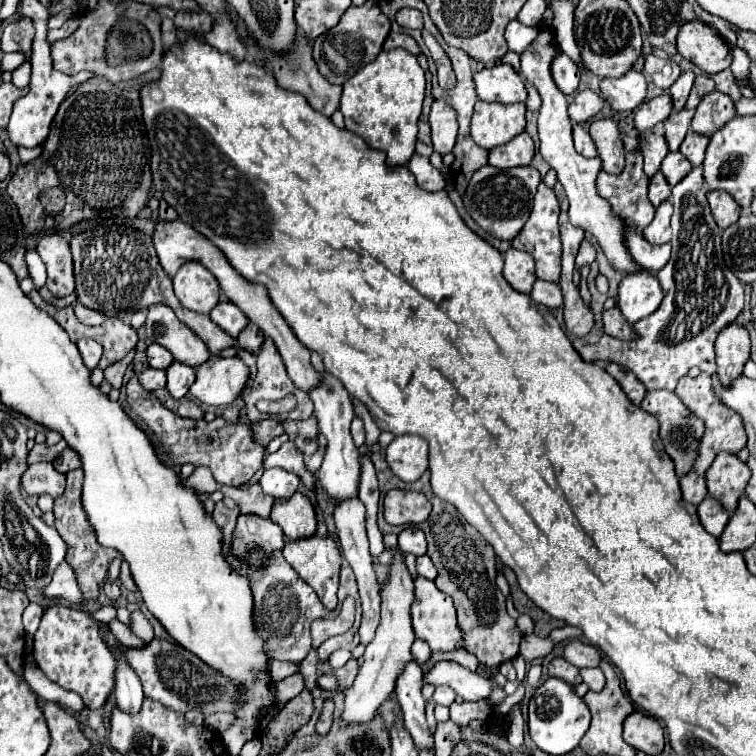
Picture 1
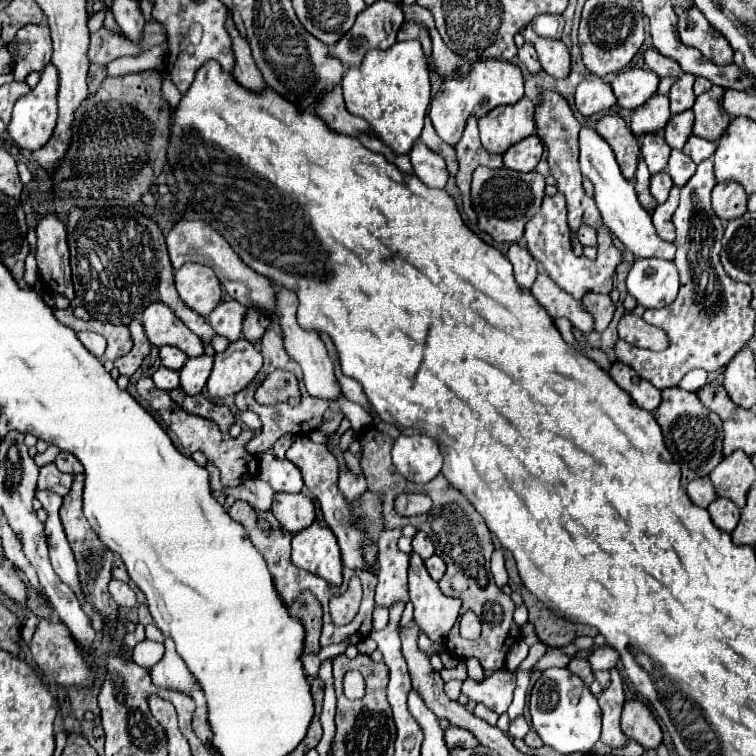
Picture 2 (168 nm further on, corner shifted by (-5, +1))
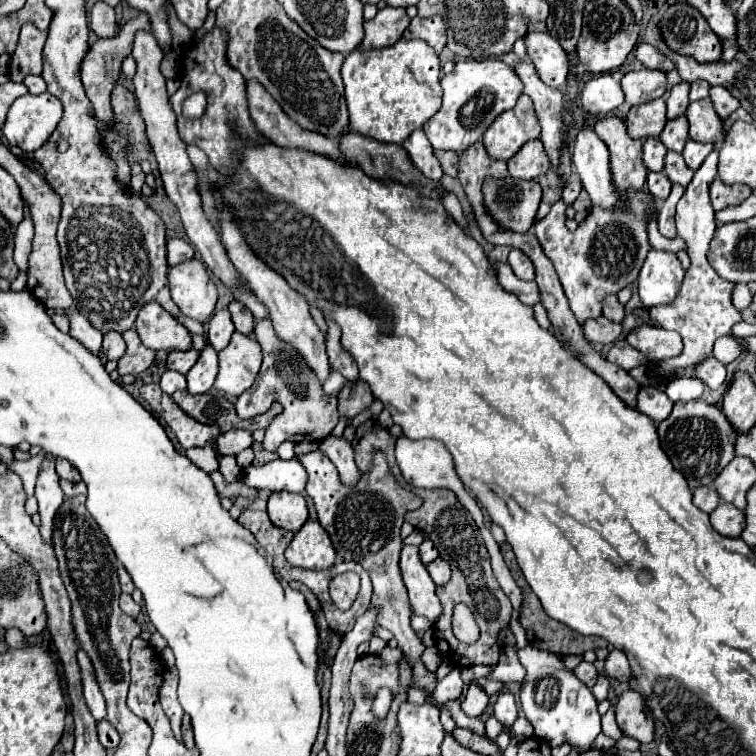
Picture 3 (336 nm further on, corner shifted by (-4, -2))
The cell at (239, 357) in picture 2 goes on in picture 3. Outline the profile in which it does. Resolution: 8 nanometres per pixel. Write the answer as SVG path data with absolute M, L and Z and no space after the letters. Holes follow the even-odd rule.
M234 332L230 344L218 352L218 358L220 372L216 376L214 388L232 398L238 398L254 384L258 376L262 364L260 346L252 336Z

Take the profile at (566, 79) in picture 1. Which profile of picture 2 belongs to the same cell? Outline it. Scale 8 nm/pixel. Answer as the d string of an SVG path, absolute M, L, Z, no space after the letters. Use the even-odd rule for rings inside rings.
M531 23L520 30L526 42L534 43L543 69L555 79L567 79L571 73L571 55L563 41L541 39L531 28Z

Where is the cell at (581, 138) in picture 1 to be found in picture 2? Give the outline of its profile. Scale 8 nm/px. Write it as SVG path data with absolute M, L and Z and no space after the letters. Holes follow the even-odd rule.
M581 127L579 151L581 151L581 155L579 155L581 173L583 173L583 177L589 177L595 185L595 203L601 211L603 225L619 237L619 241L625 245L627 251L633 253L635 259L659 257L659 259L673 261L675 259L675 243L659 239L659 235L655 233L655 227L651 223L651 215L641 207L639 199L637 199L635 187L631 185L631 181L627 181L621 175L611 147L601 139L601 135L595 129Z

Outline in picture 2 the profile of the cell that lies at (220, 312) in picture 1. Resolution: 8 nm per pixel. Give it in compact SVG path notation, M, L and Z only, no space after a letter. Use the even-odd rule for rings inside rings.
M223 301L209 315L209 325L217 331L217 335L227 337L229 341L237 341L241 337L243 317L247 309L237 301Z

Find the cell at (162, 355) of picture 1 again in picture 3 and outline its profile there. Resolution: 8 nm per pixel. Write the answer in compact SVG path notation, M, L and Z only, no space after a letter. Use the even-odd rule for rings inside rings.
M194 348L184 350L184 352L182 350L174 350L174 352L170 352L166 366L168 366L168 370L176 370L180 374L186 374L196 364L198 356L200 356L200 352L194 350Z

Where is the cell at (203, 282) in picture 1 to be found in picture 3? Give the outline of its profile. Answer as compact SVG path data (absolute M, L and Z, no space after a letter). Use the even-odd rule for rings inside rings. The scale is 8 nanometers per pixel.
M192 258L168 270L168 286L172 300L186 316L206 322L216 306L218 290L210 280L206 266Z

